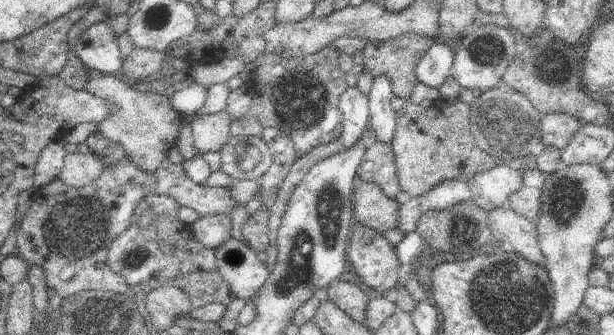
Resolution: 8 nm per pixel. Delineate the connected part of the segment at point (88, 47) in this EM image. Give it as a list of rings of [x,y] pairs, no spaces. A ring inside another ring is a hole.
[[[95,23],[79,38],[74,48],[82,63],[105,75],[118,76],[124,63],[120,56],[117,37],[110,23]]]

